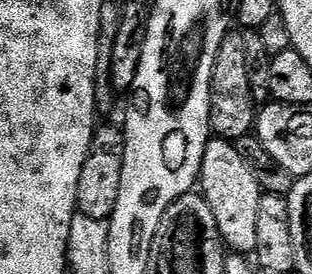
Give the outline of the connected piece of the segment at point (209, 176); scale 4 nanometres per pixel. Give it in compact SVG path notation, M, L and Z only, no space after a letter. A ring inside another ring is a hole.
M218 137L208 139L199 170L198 186L205 201L209 201L209 209L213 209L213 217L217 217L217 229L223 238L224 248L244 257L254 256L257 249L257 216L265 192L249 161L237 153L232 140Z

